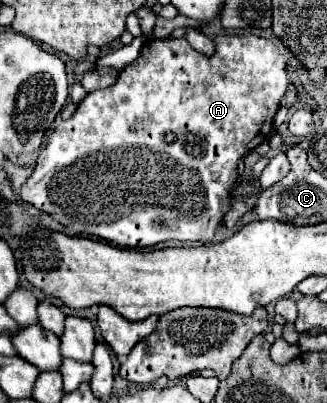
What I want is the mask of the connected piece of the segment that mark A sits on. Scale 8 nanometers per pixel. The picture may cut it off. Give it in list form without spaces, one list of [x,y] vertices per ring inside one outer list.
[[[217,36],[215,38],[217,50],[213,56],[199,54],[191,48],[191,44],[185,38],[149,38],[145,40],[139,58],[129,64],[117,78],[117,82],[109,88],[95,90],[83,98],[83,102],[77,106],[75,114],[69,120],[63,120],[49,136],[49,142],[45,150],[39,150],[37,168],[27,178],[27,182],[21,188],[21,198],[35,208],[51,214],[57,222],[61,222],[67,232],[81,234],[81,236],[97,236],[109,242],[115,242],[117,246],[131,248],[131,244],[147,244],[155,246],[165,240],[181,240],[181,242],[203,242],[209,244],[213,240],[213,234],[223,220],[227,208],[229,208],[229,196],[231,186],[237,180],[237,164],[243,156],[247,156],[255,146],[259,146],[263,140],[269,140],[273,130],[273,116],[279,110],[279,102],[287,90],[289,78],[285,72],[285,56],[277,50],[277,46],[259,36]]]

